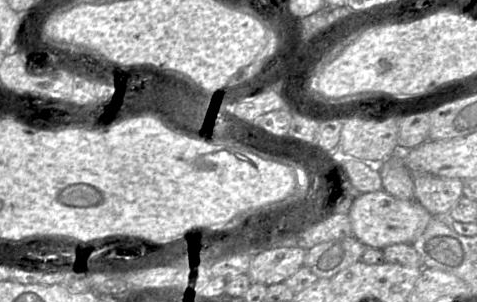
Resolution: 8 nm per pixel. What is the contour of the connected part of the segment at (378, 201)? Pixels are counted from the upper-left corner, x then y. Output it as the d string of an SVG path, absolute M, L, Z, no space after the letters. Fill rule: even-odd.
M384 190L357 195L349 216L354 237L368 248L381 250L398 243L412 244L424 232L433 217L416 200L398 199Z

